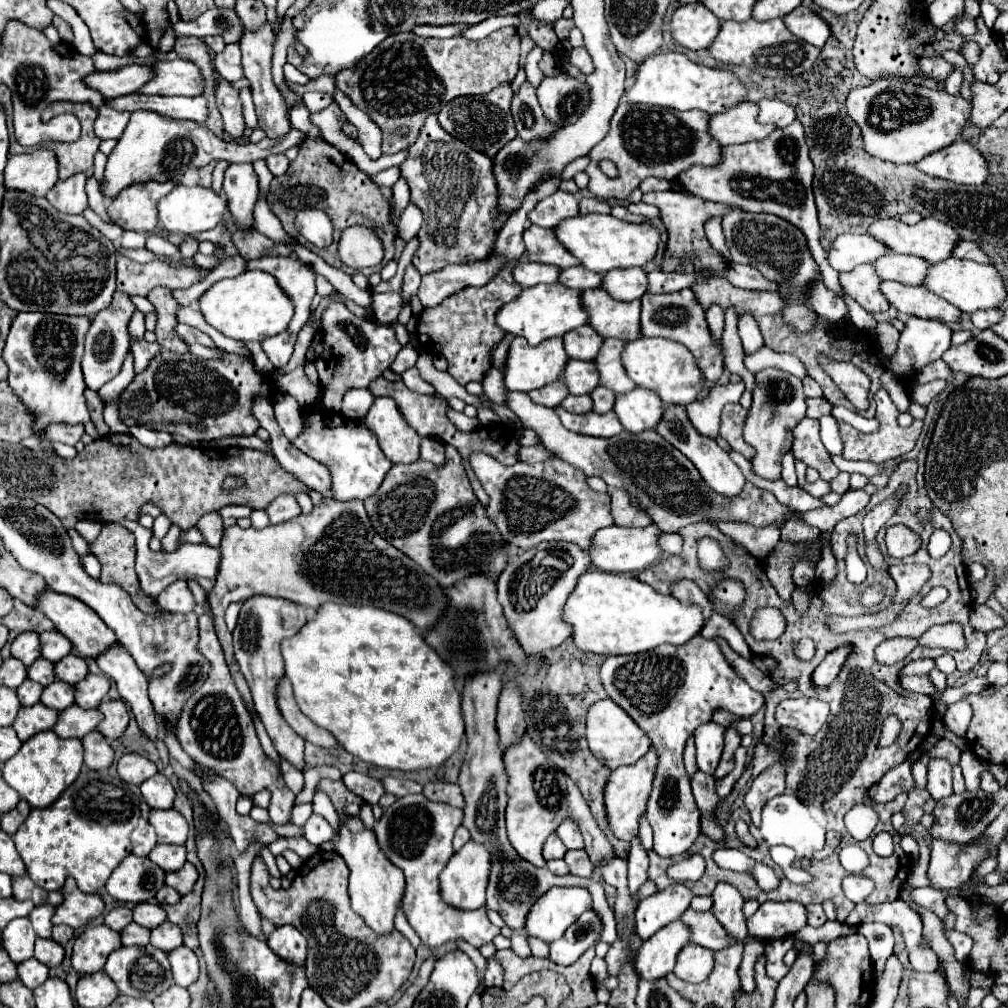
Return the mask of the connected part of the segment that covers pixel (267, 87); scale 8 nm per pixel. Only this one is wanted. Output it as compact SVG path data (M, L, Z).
M265 22L263 26L259 26L257 30L247 30L243 26L243 36L239 40L241 52L243 52L243 72L245 78L249 78L251 82L251 92L253 92L253 102L255 102L255 110L257 110L257 120L259 120L259 128L267 134L267 138L281 138L289 132L289 118L287 118L287 104L281 96L281 92L277 90L273 78L271 78L271 56L273 56L273 44L275 44L275 34L269 22Z

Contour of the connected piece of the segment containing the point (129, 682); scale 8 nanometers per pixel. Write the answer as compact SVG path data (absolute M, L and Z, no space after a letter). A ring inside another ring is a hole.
M115 644L107 650L103 650L95 658L95 662L103 674L107 674L109 678L115 680L119 696L131 706L141 732L151 740L157 738L159 724L157 724L155 712L153 712L153 704L147 694L149 678L143 670L139 670L139 666L131 658L131 654L125 650L125 646Z

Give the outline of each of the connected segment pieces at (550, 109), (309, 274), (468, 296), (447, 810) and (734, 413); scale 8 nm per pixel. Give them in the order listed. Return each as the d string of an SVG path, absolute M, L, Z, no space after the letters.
M559 74L539 84L537 98L545 118L563 128L575 122L587 108L587 84L581 78Z
M269 256L259 260L247 260L247 270L263 270L271 276L275 276L281 290L291 298L295 314L287 326L287 332L297 336L297 332L305 326L305 322L311 316L311 300L315 296L315 274L307 264L293 260L293 258L281 258L281 256Z
M511 262L511 266L505 266L497 278L493 278L483 288L463 288L449 298L445 298L441 304L433 308L425 308L419 316L417 324L417 340L425 352L431 354L443 354L449 362L447 372L459 382L467 384L471 380L481 382L483 374L489 370L489 352L491 348L503 338L503 330L495 326L495 314L499 306L503 306L507 300L517 298L521 294L523 286L515 284L511 278L511 270L517 262Z
M415 794L397 798L395 804L383 812L383 818L373 828L381 850L405 874L403 910L421 942L429 948L439 948L455 940L465 940L471 946L481 948L499 934L499 928L489 922L485 908L469 912L451 910L451 906L447 906L439 896L439 874L453 856L451 842L455 830L461 824L461 818L463 812L459 808L443 806L427 800L421 794Z
M727 404L723 408L723 412L721 412L719 436L725 438L733 450L741 452L749 460L751 454L753 454L753 450L743 440L743 422L745 422L745 418L747 418L747 410L743 406L739 406L739 404Z

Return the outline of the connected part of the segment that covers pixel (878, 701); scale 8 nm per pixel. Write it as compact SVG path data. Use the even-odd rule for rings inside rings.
M905 460L905 462L901 462L901 466L891 474L889 484L887 484L885 488L877 490L877 492L871 496L871 504L869 504L865 510L861 510L861 512L855 514L855 516L849 516L849 518L841 520L841 522L835 526L835 530L833 530L833 534L831 534L831 544L833 544L833 554L835 554L835 558L837 558L837 576L833 578L831 586L821 586L819 582L813 582L813 586L815 586L815 588L813 588L815 596L813 596L811 604L817 608L815 614L797 612L791 600L781 600L781 598L777 596L773 584L769 582L761 560L753 558L751 554L743 554L743 556L729 554L729 556L727 556L727 558L731 560L731 566L729 566L729 570L725 570L725 576L729 576L729 578L741 582L743 588L745 588L745 594L747 594L747 598L745 598L745 602L743 602L743 608L741 608L741 612L737 614L737 620L735 620L733 624L735 624L735 626L741 630L741 634L745 636L745 642L747 642L747 646L749 646L749 650L751 650L753 656L769 656L769 658L773 658L773 660L777 662L777 666L775 666L775 670L773 670L773 674L771 674L771 680L773 680L773 684L775 684L777 688L771 690L771 692L767 692L767 694L763 694L763 698L765 698L765 734L763 734L761 742L759 742L759 744L755 746L755 750L753 750L753 762L747 766L743 778L735 784L735 788L733 788L731 794L727 796L727 802L723 800L723 802L721 802L721 808L715 810L715 820L717 820L717 824L725 830L727 840L715 842L715 840L707 838L707 836L701 832L701 834L697 836L695 844L691 846L691 850L693 850L695 854L701 854L701 856L705 858L705 862L707 862L707 868L705 868L705 874L703 874L701 880L697 880L697 882L683 882L683 884L693 892L693 896L709 896L709 894L715 890L715 886L717 886L719 882L727 882L727 884L735 886L735 888L741 892L741 896L743 896L745 900L751 900L751 898L759 900L759 892L753 892L753 884L751 884L753 878L751 878L751 876L743 876L743 874L731 874L729 870L719 868L719 866L713 862L713 852L715 852L717 848L723 848L723 846L733 848L733 842L737 844L737 836L735 836L735 832L733 832L737 820L745 820L745 822L751 824L751 820L745 818L745 810L737 810L737 804L741 804L741 802L739 802L739 796L749 788L751 780L755 778L755 774L751 774L751 772L763 772L767 766L771 766L771 764L783 760L783 762L785 762L787 790L795 790L795 794L793 794L793 792L785 792L783 796L773 798L773 800L769 800L769 802L763 806L761 824L759 824L757 830L753 832L753 838L757 840L757 846L759 846L761 842L767 842L769 846L771 846L771 844L785 844L785 846L791 846L791 848L795 850L795 854L797 854L797 858L793 860L793 866L795 866L795 868L801 866L801 858L809 858L809 860L811 860L811 866L809 866L807 870L809 870L809 874L813 876L815 882L811 882L811 884L793 884L793 882L789 882L789 880L783 876L783 872L779 870L779 866L775 866L771 860L765 860L765 864L769 864L769 866L779 874L779 878L781 878L783 882L781 882L781 886L779 886L775 892L761 894L761 898L763 898L763 900L779 900L779 902L797 900L797 902L801 902L801 904L821 904L821 902L825 902L825 900L831 900L831 902L835 904L837 920L843 922L843 920L849 916L849 912L855 908L855 904L845 898L843 888L841 888L841 880L847 876L847 872L845 872L845 868L839 864L837 852L833 852L833 854L831 854L829 858L825 858L825 860L813 860L813 852L823 848L823 844L825 844L825 832L827 832L827 830L841 832L841 834L843 834L841 848L845 846L843 816L845 816L845 812L847 812L851 806L855 806L855 804L867 804L867 806L871 806L871 808L877 812L877 816L879 816L877 832L879 832L879 830L885 830L885 832L889 832L889 834L893 836L893 840L895 840L895 852L893 852L893 856L889 856L889 858L879 858L879 856L871 850L871 838L859 842L861 848L863 848L863 850L867 852L867 856L869 856L869 866L867 866L865 876L875 882L875 890L867 896L867 902L869 902L869 904L877 904L877 902L891 902L891 900L897 900L897 898L899 898L901 886L903 886L903 882L907 880L907 870L909 870L909 866L913 866L913 864L909 864L909 856L907 856L907 854L901 850L901 846L899 846L901 836L893 830L893 826L891 826L891 816L893 816L895 812L901 812L901 810L903 810L907 796L905 796L905 794L899 794L893 802L875 804L875 802L869 798L867 792L869 792L869 788L871 788L875 782L879 782L891 768L899 766L899 764L917 748L917 744L921 746L925 732L931 732L933 700L931 700L929 696L923 696L923 694L907 692L907 690L899 684L899 672L901 672L901 668L903 668L905 664L909 664L911 660L917 660L917 658L928 657L936 659L943 654L943 650L917 646L907 658L899 660L897 664L885 666L885 664L879 664L879 662L875 660L875 648L877 648L883 640L895 638L895 636L899 636L899 634L911 634L911 638L919 638L919 636L921 636L927 628L931 628L933 624L959 622L959 624L965 628L965 632L967 632L967 650L958 651L958 659L956 651L954 657L958 664L958 670L967 671L973 669L975 664L979 662L979 658L981 658L981 654L983 654L983 650L985 650L985 644L987 644L987 642L985 642L985 634L969 626L969 612L971 612L971 606L973 606L973 604L971 604L971 594L969 594L969 586L967 586L969 580L967 580L967 574L965 574L965 564L963 564L963 560L961 560L961 538L959 538L957 532L953 530L951 520L949 520L941 510L937 510L937 508L933 506L933 502L931 502L927 496L921 496L921 494L917 492L915 474L917 474L917 462L915 462L915 460ZM903 482L909 484L909 494L901 500L901 508L899 508L899 512L889 520L889 524L905 524L905 526L909 526L915 534L921 536L923 546L921 546L921 550L919 550L917 554L913 554L913 556L909 556L909 558L903 558L903 560L895 560L895 558L891 558L891 556L887 554L887 550L885 550L885 540L883 540L885 528L883 528L883 530L879 532L881 552L885 554L887 564L915 564L915 562L927 564L927 566L931 566L933 576L931 576L931 580L923 586L921 594L915 596L915 598L907 604L907 608L897 616L897 620L895 620L893 624L889 624L889 626L885 626L885 628L875 628L875 630L847 632L847 634L841 634L841 636L831 636L831 632L825 630L825 626L823 626L823 616L825 616L825 614L855 616L855 608L857 608L855 604L859 604L859 602L857 602L857 586L855 586L855 584L853 584L853 592L849 590L845 596L841 594L841 586L843 586L841 580L847 580L847 578L845 578L845 560L843 560L843 558L845 558L845 552L847 552L847 544L845 544L847 534L849 534L849 532L855 532L855 534L857 534L857 538L859 538L859 554L865 556L863 526L861 526L863 516L865 516L873 506L877 506L877 504L883 502L887 496L891 496L891 492L893 492L899 484L903 484ZM921 506L927 506L927 508L931 508L933 512L937 512L937 528L949 532L949 536L951 536L951 540L953 540L949 552L947 552L945 556L941 556L941 558L931 558L929 552L927 552L929 536L931 536L931 532L933 532L935 528L933 528L933 526L915 524L915 510L921 508ZM933 586L945 586L945 588L949 590L949 598L947 598L943 604L935 606L935 608L925 608L925 606L921 606L921 598L923 598ZM769 604L771 604L771 606L777 606L779 610L783 610L783 614L785 614L785 618L787 618L787 628L785 628L785 632L781 634L781 638L777 638L777 640L773 640L773 642L759 642L759 640L755 640L755 638L749 634L749 620L752 620L753 614L755 614L757 608L769 606ZM803 636L813 638L813 640L815 640L815 646L817 646L817 654L815 654L815 658L813 658L811 662L799 662L799 660L795 658L795 654L793 654L793 644L795 644L795 640L799 640L799 638L803 638ZM837 646L851 646L851 648L853 648L851 654L849 654L849 658L847 658L847 662L843 664L843 670L839 672L839 676L835 678L835 682L831 684L831 688L823 688L823 690L819 688L819 690L811 692L811 694L815 694L815 698L825 700L825 702L831 706L831 714L829 714L829 716L831 716L831 742L827 742L827 724L825 724L823 730L819 730L815 736L807 736L807 734L801 734L799 730L779 726L777 720L775 720L775 708L777 708L777 704L779 704L781 700L785 700L783 684L785 684L789 678L797 678L799 684L811 684L811 674L813 674L813 670L815 670L815 668L819 666L819 662L821 662L829 652L833 652ZM887 714L899 714L899 718L901 718L901 722L903 722L903 728L901 728L901 734L899 734L899 738L897 738L897 742L895 742L893 746L881 748L881 746L879 746L879 734L881 734L881 724L883 724L883 720L885 720ZM805 798L811 800L811 806L809 806L809 804L803 804Z

